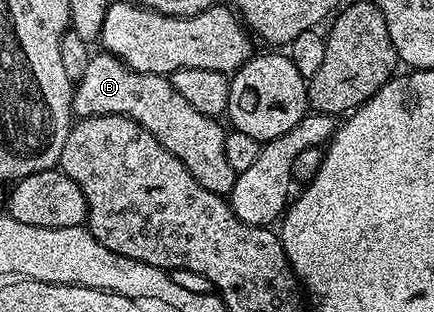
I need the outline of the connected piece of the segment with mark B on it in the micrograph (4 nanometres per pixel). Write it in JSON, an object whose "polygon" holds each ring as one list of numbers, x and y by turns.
{"polygon":[[90,54,83,77,76,80,73,88,74,116,77,119,86,119,92,115,122,115,143,125,143,129,147,129,147,133,151,133,151,137,155,137,155,141,159,141,159,145,163,145,163,149,175,153,175,157,179,157,179,161,183,161,183,165,187,165,191,177,195,177,195,181,199,181,199,185,203,185,203,189,211,189,211,193,227,197,235,185,237,172,233,171,227,162,226,128,220,127,217,124,220,122,214,116,199,113,199,109,193,108,184,97,180,96,175,90,172,78,155,73,139,73,135,69,131,69,122,59,115,58,114,55,100,54]]}

